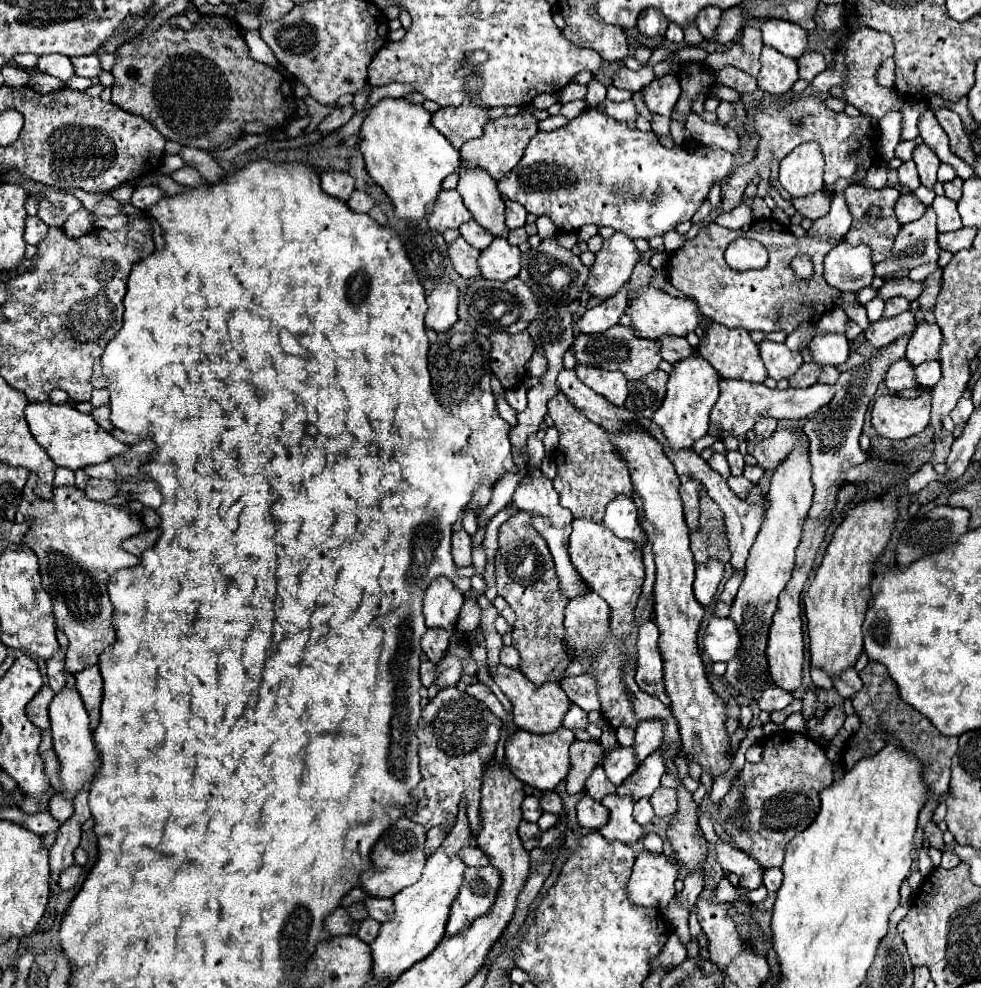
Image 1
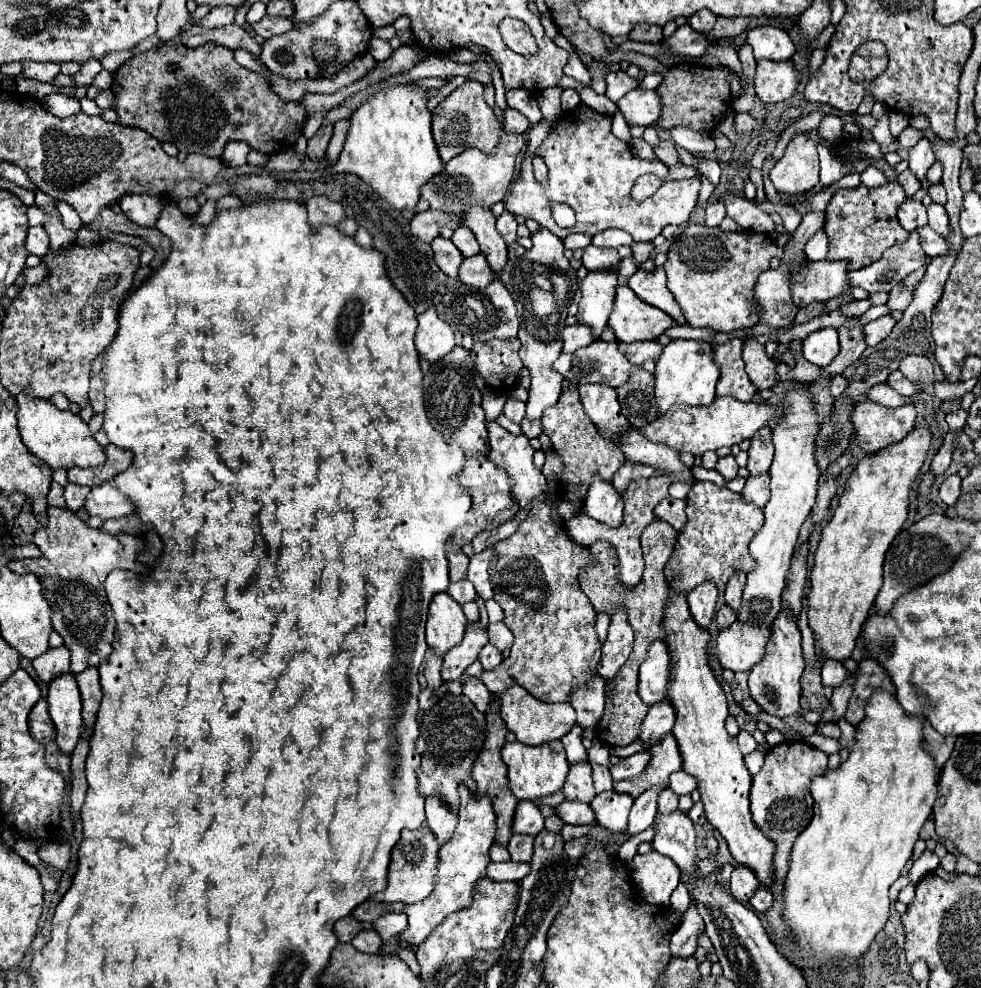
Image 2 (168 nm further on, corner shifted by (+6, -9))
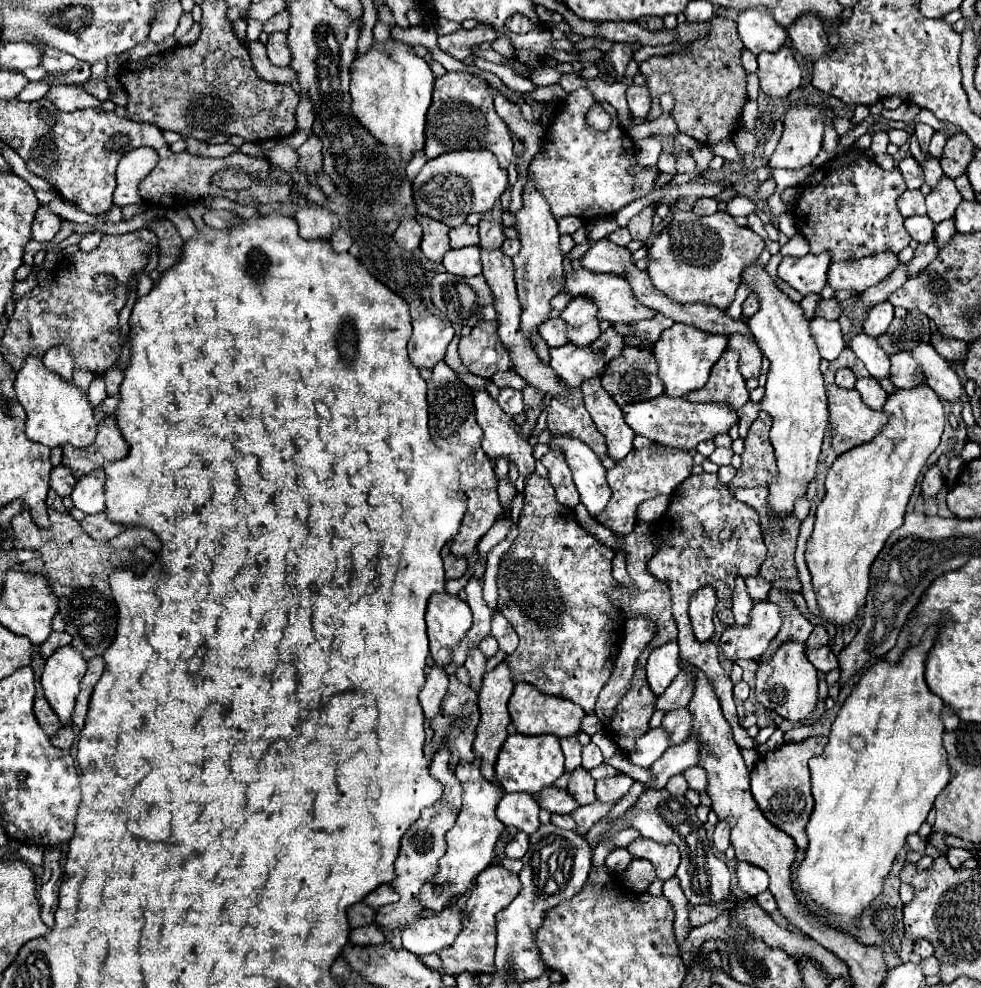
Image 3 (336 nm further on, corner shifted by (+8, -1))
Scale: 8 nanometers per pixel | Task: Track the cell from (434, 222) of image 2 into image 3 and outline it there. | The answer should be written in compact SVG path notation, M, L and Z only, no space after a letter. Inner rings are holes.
M403 218L393 236L403 250L413 250L421 244L421 234L423 234L423 226L419 224L417 218Z

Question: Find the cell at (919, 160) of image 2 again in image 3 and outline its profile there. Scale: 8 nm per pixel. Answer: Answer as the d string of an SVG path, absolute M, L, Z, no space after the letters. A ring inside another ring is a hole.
M917 124L915 126L915 136L917 136L917 142L919 142L919 146L921 146L921 150L927 154L927 148L929 148L929 140L931 140L931 136L933 136L933 128L931 126L927 126L927 124Z

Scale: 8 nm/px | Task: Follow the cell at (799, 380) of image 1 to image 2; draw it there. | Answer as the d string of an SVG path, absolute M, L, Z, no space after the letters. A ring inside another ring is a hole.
M857 318L847 320L839 328L839 338L841 338L841 352L837 358L823 368L821 376L833 376L833 374L843 374L845 368L849 368L853 362L857 362L867 348L865 344L865 334L863 334L863 324Z

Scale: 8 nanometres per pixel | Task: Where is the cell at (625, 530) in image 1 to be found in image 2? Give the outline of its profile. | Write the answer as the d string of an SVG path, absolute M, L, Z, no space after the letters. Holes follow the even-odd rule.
M593 478L591 486L587 490L587 496L585 496L583 512L589 518L595 518L595 520L615 528L617 524L621 524L621 518L623 518L621 494L613 488L611 482Z

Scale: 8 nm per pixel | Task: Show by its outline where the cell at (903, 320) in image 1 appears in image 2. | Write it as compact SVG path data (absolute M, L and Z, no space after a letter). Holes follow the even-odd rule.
M881 316L881 318L873 320L873 322L869 322L865 326L865 342L867 342L867 346L877 346L883 338L889 336L893 326L895 326L893 316Z

